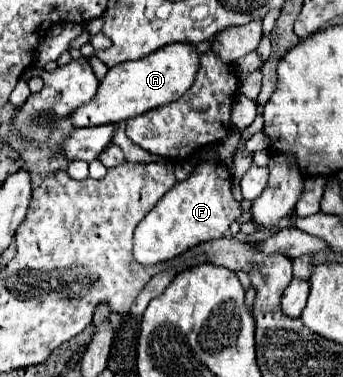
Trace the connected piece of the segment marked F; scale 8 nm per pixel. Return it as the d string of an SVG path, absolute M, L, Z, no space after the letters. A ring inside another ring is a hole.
M201 163L195 167L191 177L175 183L173 189L169 189L137 225L133 237L133 257L145 267L177 259L205 241L225 237L229 225L241 217L241 213L241 203L231 195L231 173L227 167Z

